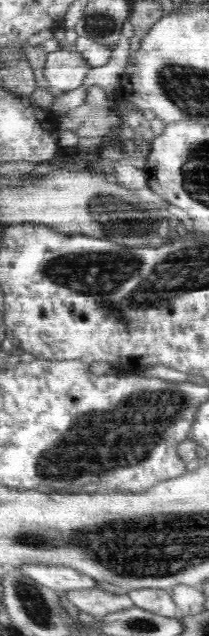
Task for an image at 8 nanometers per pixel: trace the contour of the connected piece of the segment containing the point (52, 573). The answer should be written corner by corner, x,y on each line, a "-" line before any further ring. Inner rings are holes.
23,564
19,567
19,571
56,592
99,589
98,580
73,569
73,567

